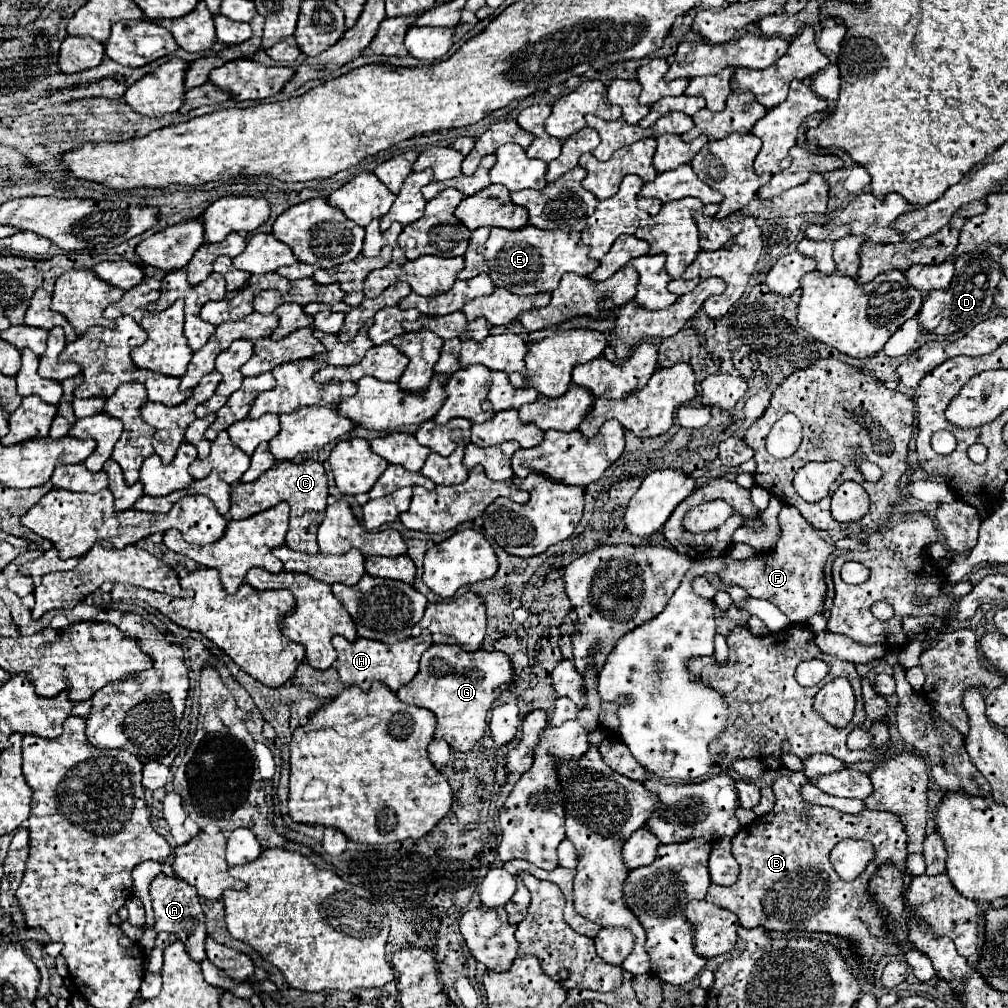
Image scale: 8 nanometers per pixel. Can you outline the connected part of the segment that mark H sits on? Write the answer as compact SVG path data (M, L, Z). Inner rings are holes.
M422 631L418 637L410 637L394 645L386 645L386 643L380 643L374 639L362 639L362 637L358 637L356 641L346 641L344 637L334 635L332 645L338 653L336 667L344 685L358 685L362 691L368 691L372 681L382 681L392 691L398 691L398 687L414 679L422 653L432 645L432 635L428 631Z

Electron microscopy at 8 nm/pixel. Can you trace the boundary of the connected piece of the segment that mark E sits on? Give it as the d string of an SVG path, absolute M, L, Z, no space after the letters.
M524 225L516 231L494 227L490 229L490 237L480 251L488 263L488 275L496 287L504 287L516 295L534 295L552 293L562 275L568 271L576 275L588 275L600 265L588 257L590 247L582 245L580 240L581 233L576 231L544 230L534 225Z

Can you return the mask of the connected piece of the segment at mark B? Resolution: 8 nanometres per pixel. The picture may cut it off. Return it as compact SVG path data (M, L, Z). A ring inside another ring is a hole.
M802 771L784 775L772 783L772 789L776 795L776 809L762 815L760 821L754 821L754 823L742 827L738 831L738 835L732 839L732 855L740 865L738 881L730 887L710 885L706 901L736 913L738 921L744 929L752 929L752 927L764 927L768 931L798 929L798 931L824 931L824 933L848 937L856 945L856 951L860 953L860 957L864 961L866 975L870 975L870 971L874 969L874 965L880 961L882 955L902 953L902 949L898 949L900 947L898 939L894 939L894 935L890 935L890 931L886 931L886 923L884 923L882 915L878 915L878 905L874 905L874 913L872 913L872 901L866 893L866 883L868 883L870 875L876 871L876 867L886 861L892 861L894 865L898 865L898 869L902 869L906 873L906 855L908 853L906 853L904 823L900 821L898 815L888 813L888 811L864 809L858 815L848 815L848 813L840 813L832 807L812 805L812 803L804 801L804 797L800 793L804 783L808 783L808 779ZM802 813L806 813L808 819L802 819L800 817ZM842 839L866 839L874 845L874 859L868 863L866 871L860 877L856 877L854 881L842 881L834 873L834 869L828 861L832 847Z

